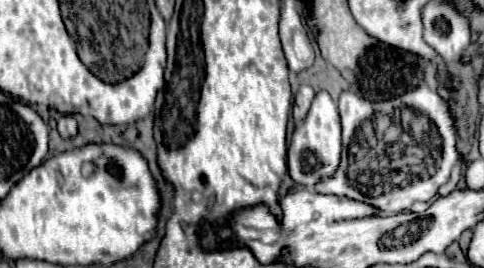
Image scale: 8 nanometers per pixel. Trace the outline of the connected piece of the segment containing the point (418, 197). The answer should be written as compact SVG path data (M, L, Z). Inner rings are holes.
M417 87L417 91L383 103L383 125L379 113L379 103L371 103L353 91L341 93L341 167L333 179L325 179L325 183L321 183L321 187L315 187L315 191L373 203L385 215L395 215L409 211L415 201L431 201L437 195L439 187L449 181L451 169L459 159L457 131L451 103L429 87ZM435 135L441 139L439 145L435 145Z

